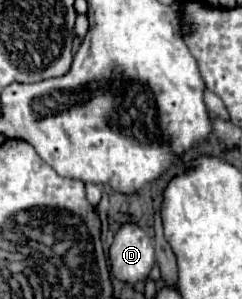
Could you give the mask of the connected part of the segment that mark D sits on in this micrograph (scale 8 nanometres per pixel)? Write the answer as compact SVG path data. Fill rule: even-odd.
M126 223L114 235L114 243L108 251L112 275L124 283L138 283L148 277L154 267L152 239L134 223Z

